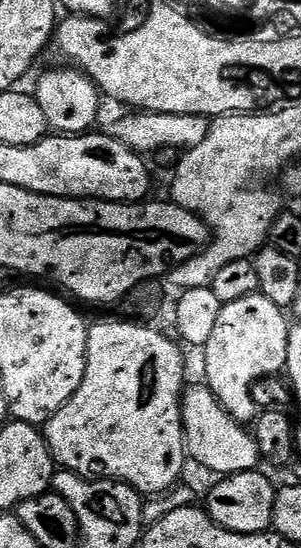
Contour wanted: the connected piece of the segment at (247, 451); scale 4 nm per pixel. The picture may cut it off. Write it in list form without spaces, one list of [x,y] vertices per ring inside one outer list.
[[[191,383],[182,393],[182,429],[186,439],[186,455],[202,468],[218,472],[219,477],[252,472],[259,467],[260,457],[253,435],[245,423],[236,421],[207,388],[205,383]]]

